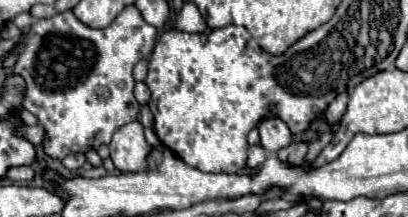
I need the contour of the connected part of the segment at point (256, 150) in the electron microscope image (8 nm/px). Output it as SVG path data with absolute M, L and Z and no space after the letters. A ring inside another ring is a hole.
M249 145L249 159L247 159L248 167L257 167L257 163L263 163L267 159L267 151L259 145Z

